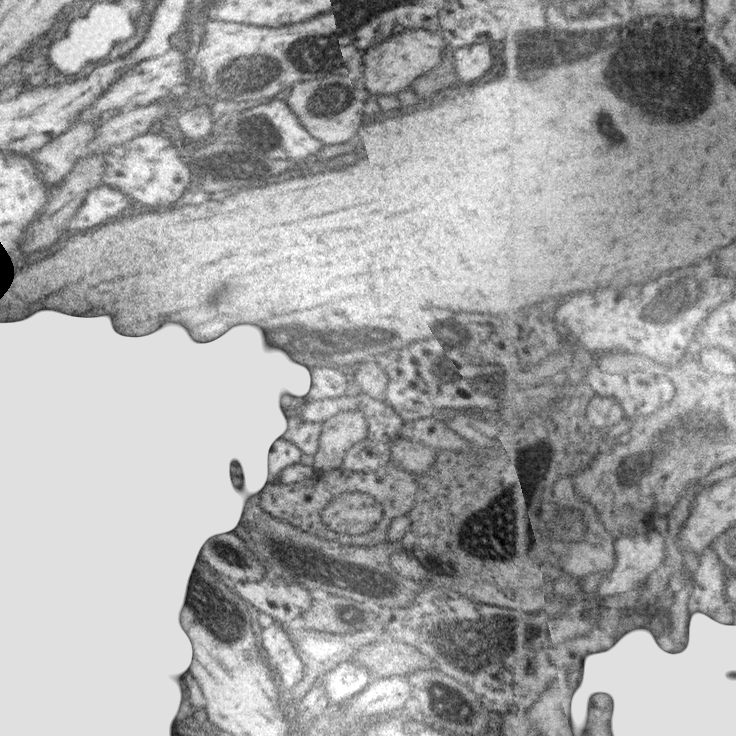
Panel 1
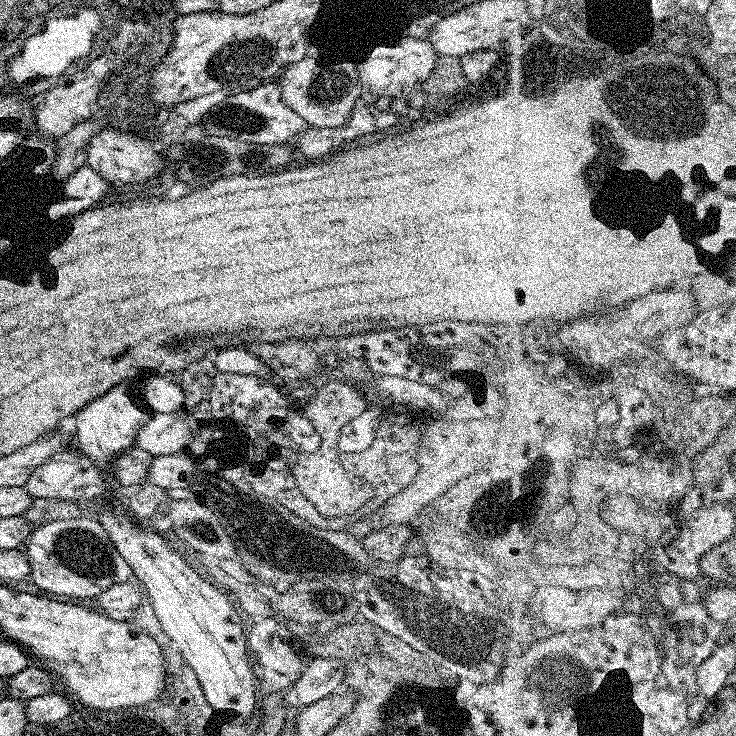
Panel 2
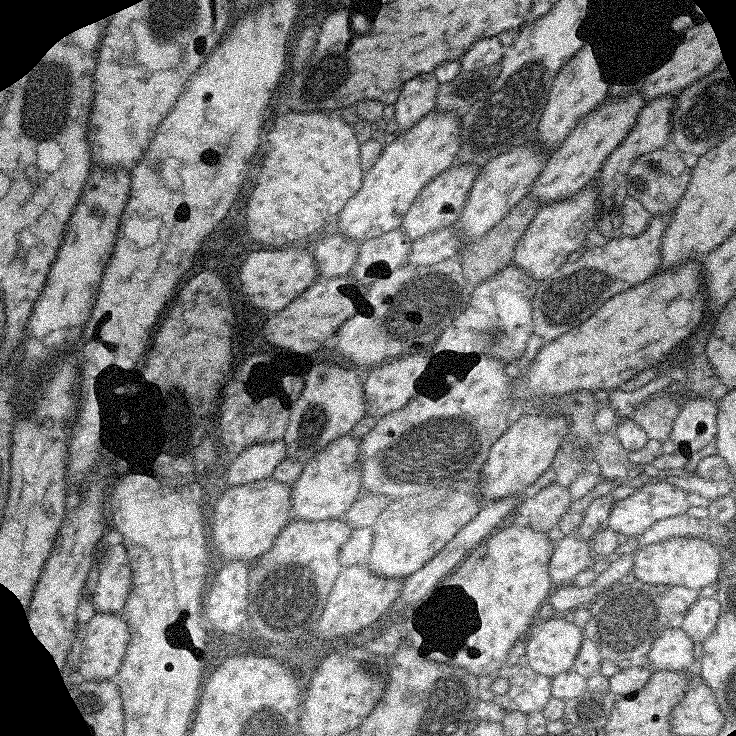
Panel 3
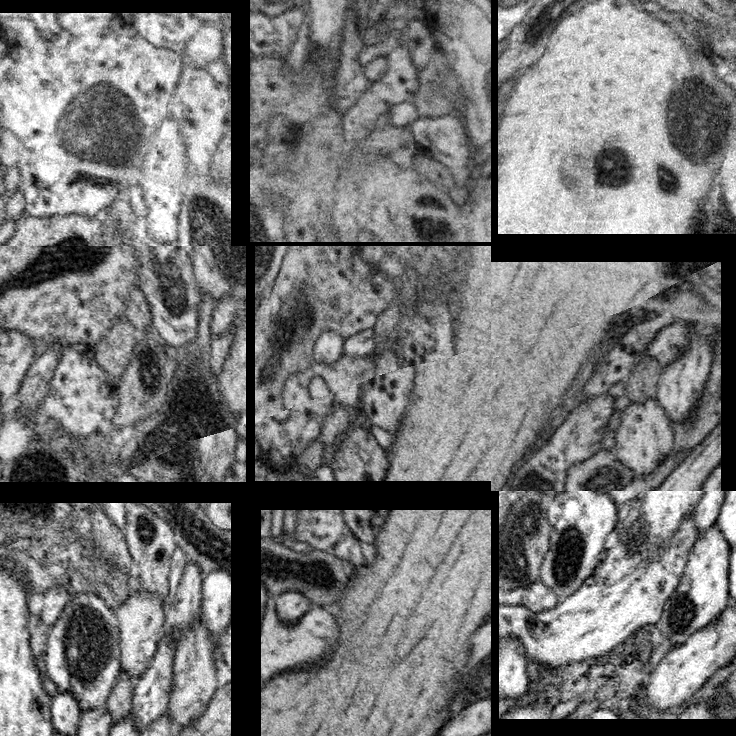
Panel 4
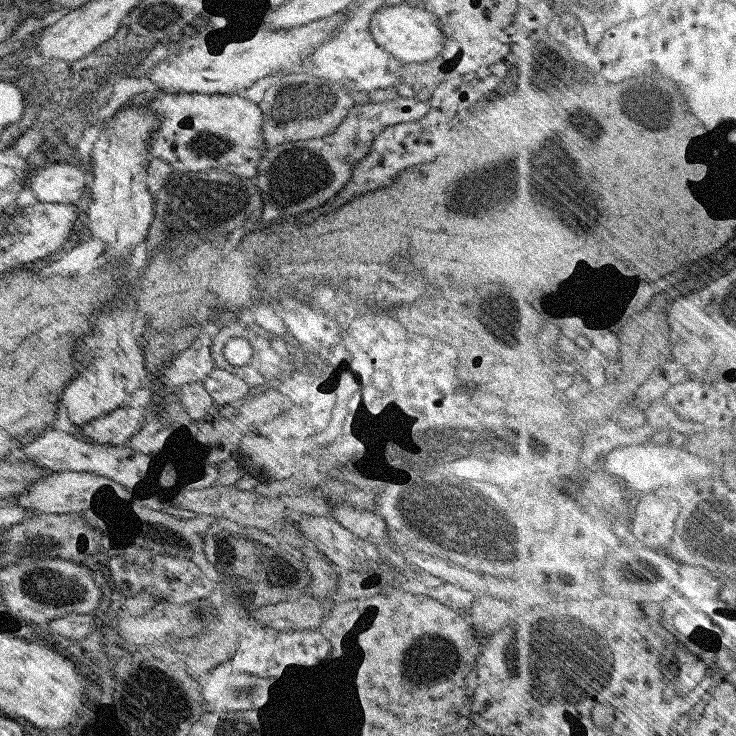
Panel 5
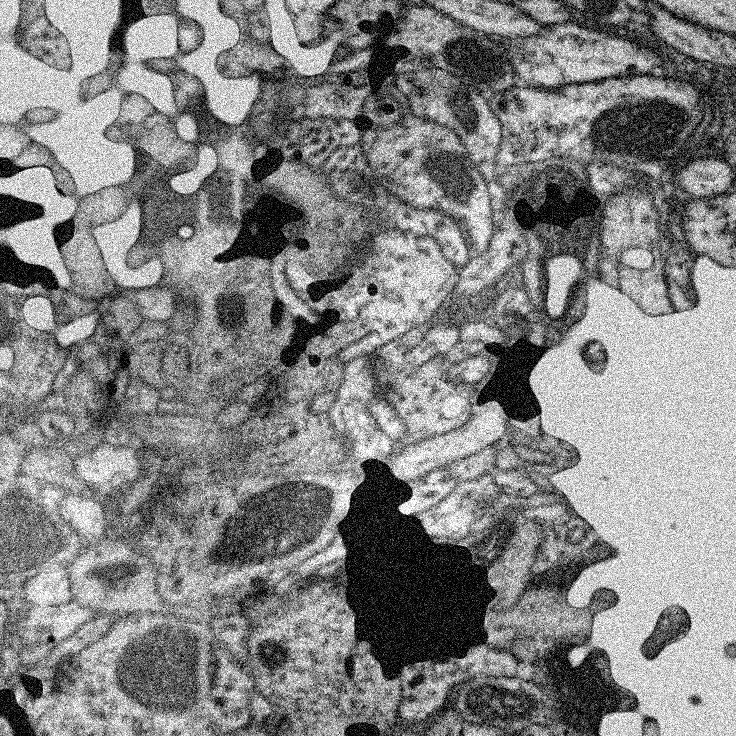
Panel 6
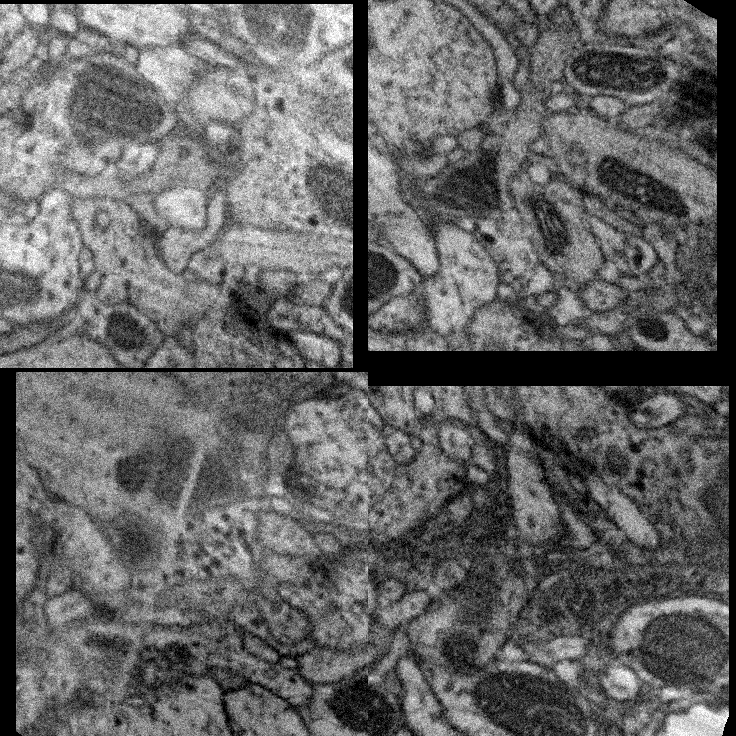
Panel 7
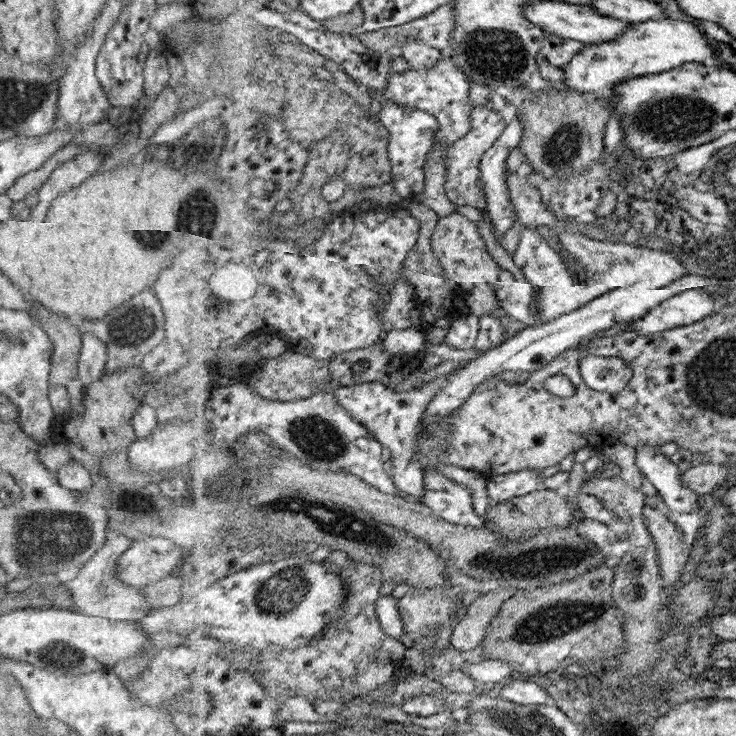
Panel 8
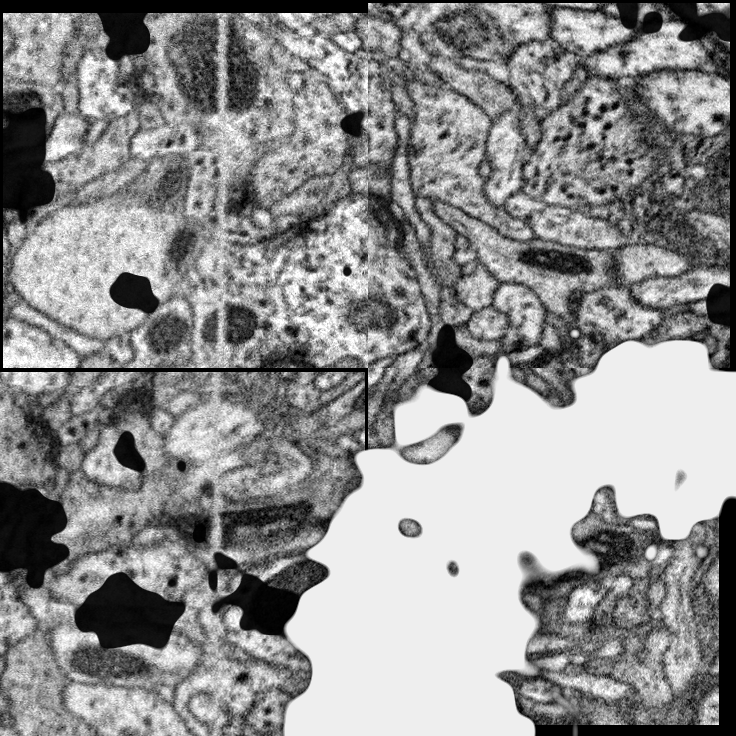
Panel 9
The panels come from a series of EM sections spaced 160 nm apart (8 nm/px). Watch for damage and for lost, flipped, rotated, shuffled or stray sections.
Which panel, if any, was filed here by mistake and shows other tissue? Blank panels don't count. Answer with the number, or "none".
3

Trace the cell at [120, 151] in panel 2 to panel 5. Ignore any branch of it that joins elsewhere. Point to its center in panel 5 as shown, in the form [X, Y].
[60, 182]

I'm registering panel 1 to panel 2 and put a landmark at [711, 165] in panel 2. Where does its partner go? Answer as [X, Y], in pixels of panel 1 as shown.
[706, 150]

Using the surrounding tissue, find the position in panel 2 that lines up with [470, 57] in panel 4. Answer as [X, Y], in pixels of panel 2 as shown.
[675, 347]

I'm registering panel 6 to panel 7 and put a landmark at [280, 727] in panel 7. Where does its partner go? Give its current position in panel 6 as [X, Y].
[401, 9]

